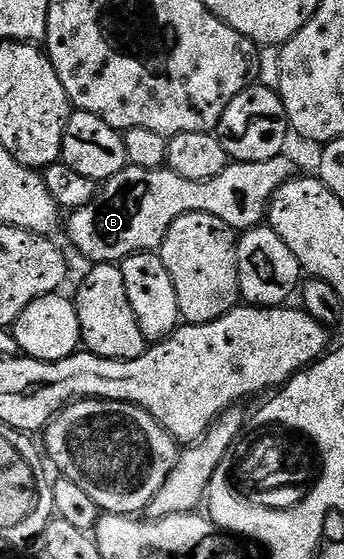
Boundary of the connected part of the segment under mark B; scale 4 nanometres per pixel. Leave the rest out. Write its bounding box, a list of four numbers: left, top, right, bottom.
[68,154,294,264]

